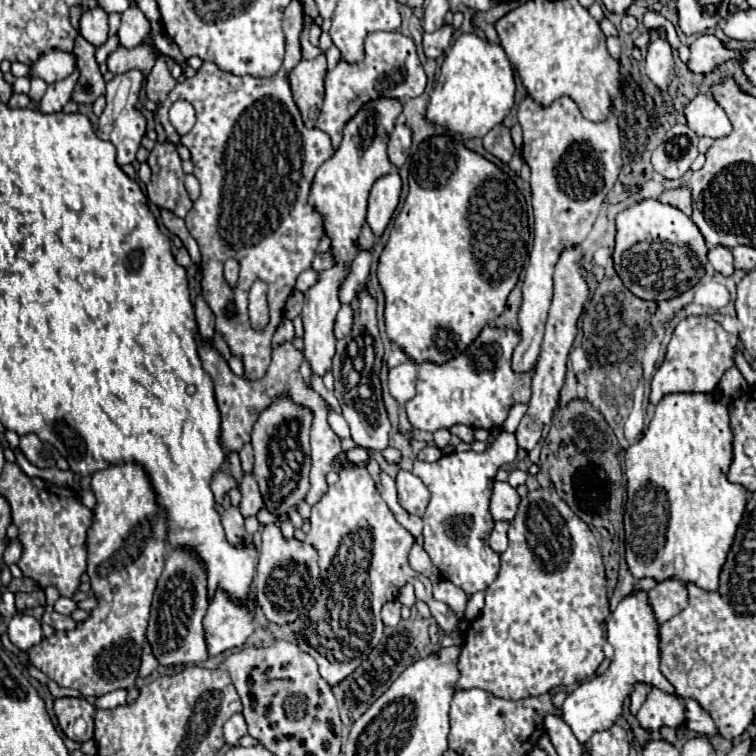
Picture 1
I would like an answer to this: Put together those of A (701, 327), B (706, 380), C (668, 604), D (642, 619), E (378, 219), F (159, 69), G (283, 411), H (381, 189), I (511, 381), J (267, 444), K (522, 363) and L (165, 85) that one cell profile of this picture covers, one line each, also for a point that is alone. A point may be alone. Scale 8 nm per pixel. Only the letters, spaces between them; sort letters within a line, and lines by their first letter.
A B
C
D
E H
F L
G J
I
K

